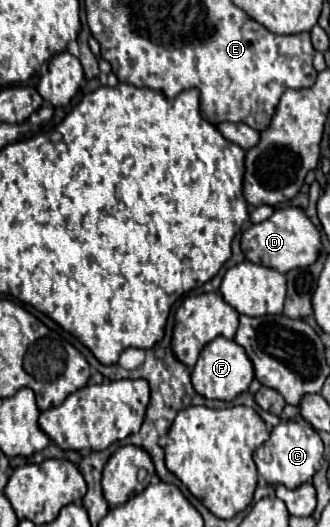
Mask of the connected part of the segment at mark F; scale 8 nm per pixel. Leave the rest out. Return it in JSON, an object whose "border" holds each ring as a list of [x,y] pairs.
{"border":[[[218,336],[210,344],[204,346],[204,350],[200,352],[200,358],[198,358],[198,362],[196,362],[194,370],[192,370],[192,386],[194,386],[194,390],[200,396],[212,398],[212,400],[230,402],[238,394],[246,392],[252,380],[254,380],[254,368],[252,368],[250,358],[246,356],[244,348],[240,344],[236,344],[234,340],[226,340],[224,336]]]}

